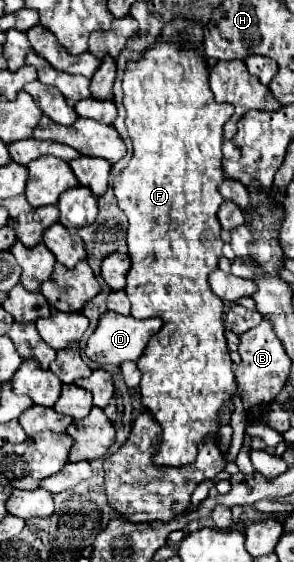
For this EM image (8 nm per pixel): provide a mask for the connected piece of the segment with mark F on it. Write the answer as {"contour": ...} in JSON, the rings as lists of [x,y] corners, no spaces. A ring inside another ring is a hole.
{"contour":[[[161,39],[143,53],[139,63],[127,63],[123,73],[123,107],[127,109],[125,125],[135,151],[129,165],[115,177],[113,189],[119,209],[129,219],[127,245],[131,269],[127,271],[125,293],[131,301],[131,315],[136,319],[163,319],[163,327],[151,337],[147,349],[137,359],[137,367],[143,373],[139,383],[141,403],[161,427],[153,465],[167,467],[183,467],[195,461],[197,447],[205,439],[217,435],[221,411],[235,411],[233,395],[237,393],[233,361],[229,359],[223,329],[223,303],[207,285],[207,275],[211,269],[217,269],[217,257],[223,247],[219,235],[221,225],[217,221],[217,209],[223,197],[217,187],[223,181],[223,123],[235,109],[233,105],[213,101],[207,77],[209,69],[203,55],[191,49],[177,49]]]}

